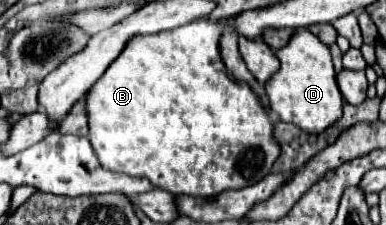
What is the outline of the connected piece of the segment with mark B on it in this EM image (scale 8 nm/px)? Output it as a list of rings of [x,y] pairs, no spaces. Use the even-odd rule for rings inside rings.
[[[195,20],[191,24],[173,28],[171,32],[159,32],[155,36],[135,36],[127,46],[125,52],[119,54],[119,58],[105,70],[105,74],[93,84],[93,88],[87,92],[87,112],[89,112],[89,140],[99,156],[99,162],[103,168],[111,172],[125,172],[135,178],[147,178],[155,188],[167,190],[173,196],[193,196],[193,198],[215,198],[225,190],[239,190],[251,184],[261,182],[269,172],[273,162],[281,154],[281,146],[273,136],[273,122],[269,120],[269,114],[265,106],[261,104],[261,98],[247,88],[245,82],[237,82],[229,76],[223,60],[219,58],[219,36],[223,32],[223,26],[217,22],[203,22]]]

